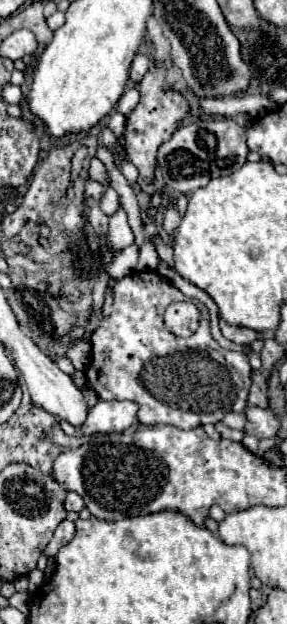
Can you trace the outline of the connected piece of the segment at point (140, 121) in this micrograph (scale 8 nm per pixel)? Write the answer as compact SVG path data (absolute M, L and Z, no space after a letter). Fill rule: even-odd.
M155 63L155 67L151 67L151 71L141 79L141 87L139 87L141 101L131 111L131 115L127 117L127 127L125 127L127 157L139 169L139 175L147 181L155 179L153 171L155 171L155 165L157 165L155 157L157 157L159 145L163 141L171 139L175 129L179 129L179 121L189 115L187 99L173 89L165 89L163 87L163 77L165 77L163 63Z

